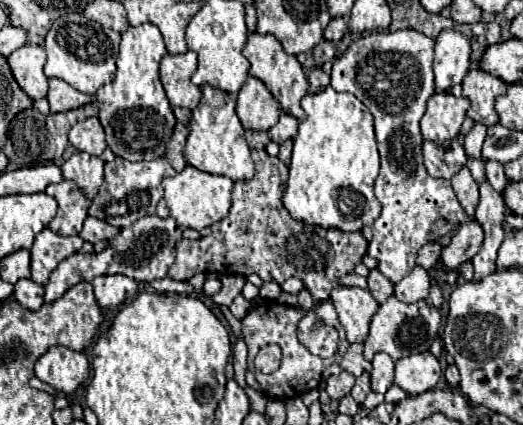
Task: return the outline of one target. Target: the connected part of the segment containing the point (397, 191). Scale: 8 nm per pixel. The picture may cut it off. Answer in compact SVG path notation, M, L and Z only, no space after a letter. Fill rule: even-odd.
M396 30L396 32L372 32L358 42L354 40L346 52L334 60L332 66L332 88L336 92L350 92L354 94L374 116L374 130L378 140L378 152L380 152L380 176L376 178L376 198L382 204L382 214L374 222L374 238L368 244L368 254L378 260L378 270L392 282L398 284L412 268L418 250L432 242L432 234L450 234L454 232L462 222L472 220L472 216L464 214L464 208L460 206L456 192L452 190L450 180L444 178L432 178L424 162L420 160L420 118L424 116L426 102L434 94L434 74L432 74L432 52L434 52L434 40L424 36L416 30Z

